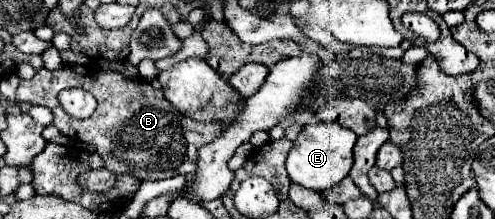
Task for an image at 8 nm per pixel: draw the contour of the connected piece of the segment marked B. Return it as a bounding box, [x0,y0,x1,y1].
[17,65,223,193]

